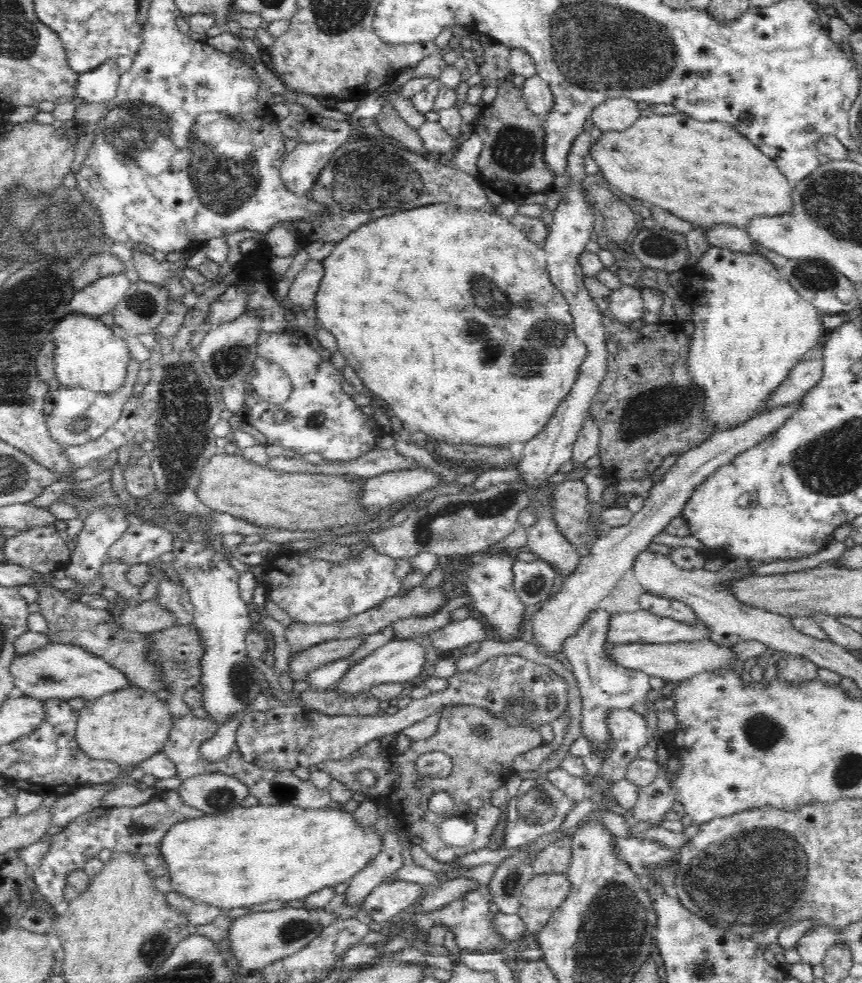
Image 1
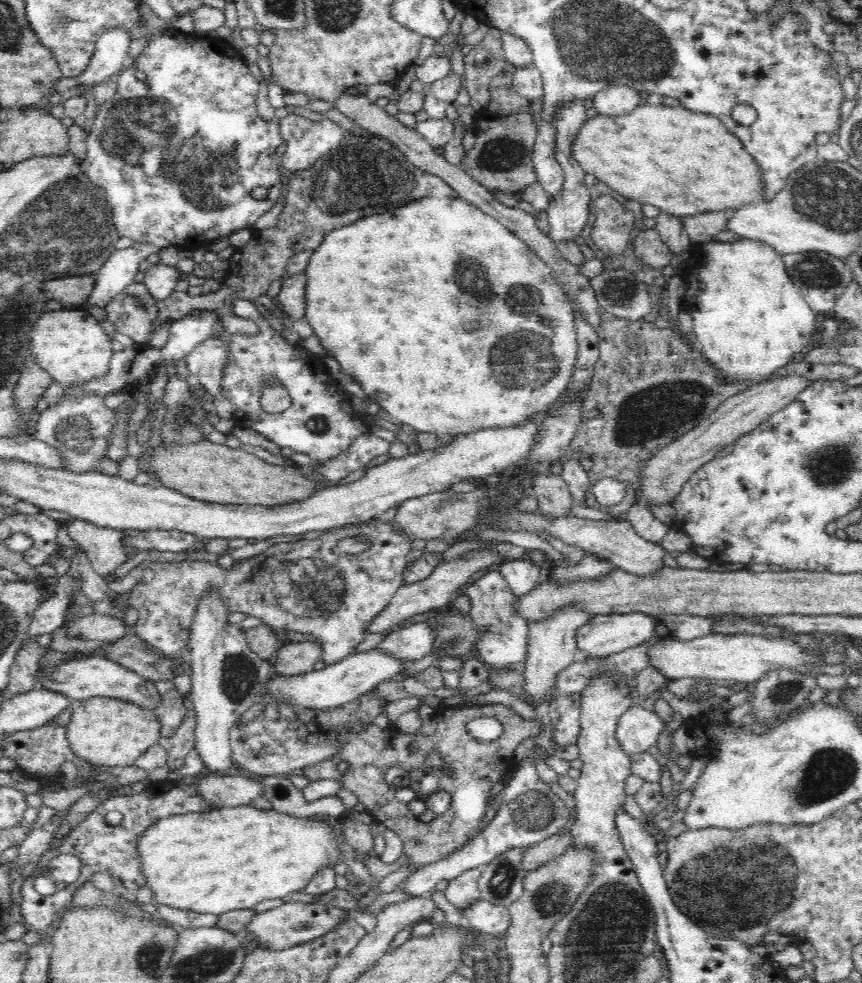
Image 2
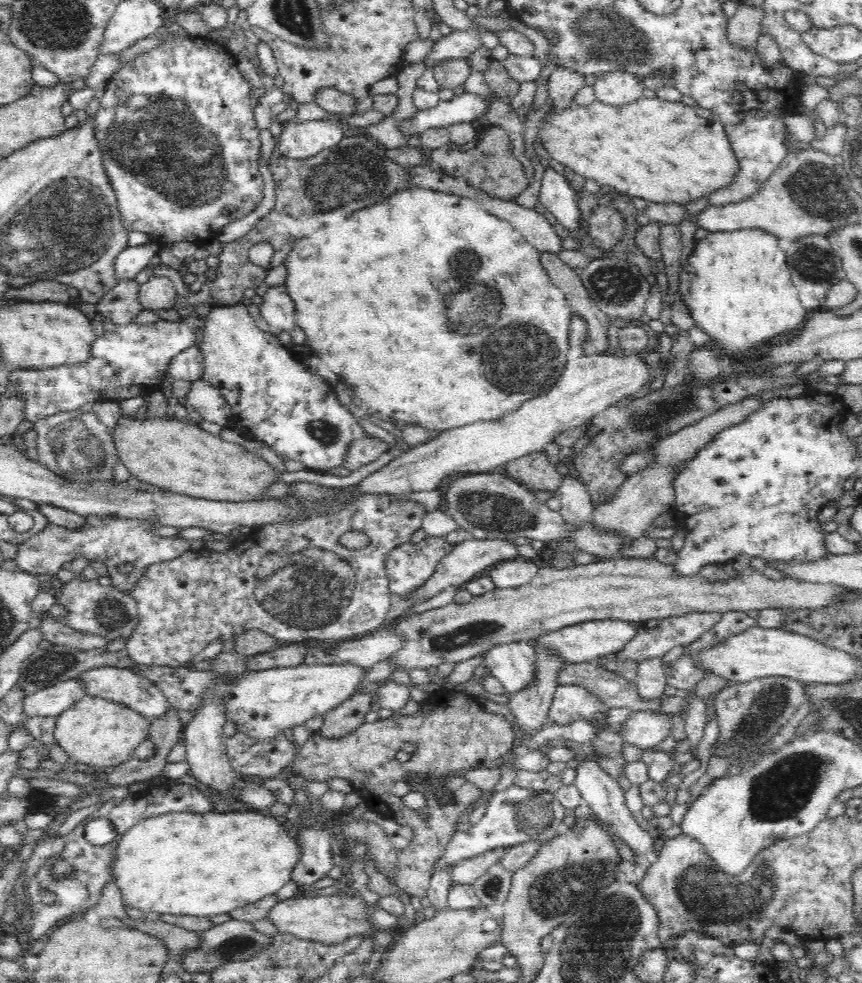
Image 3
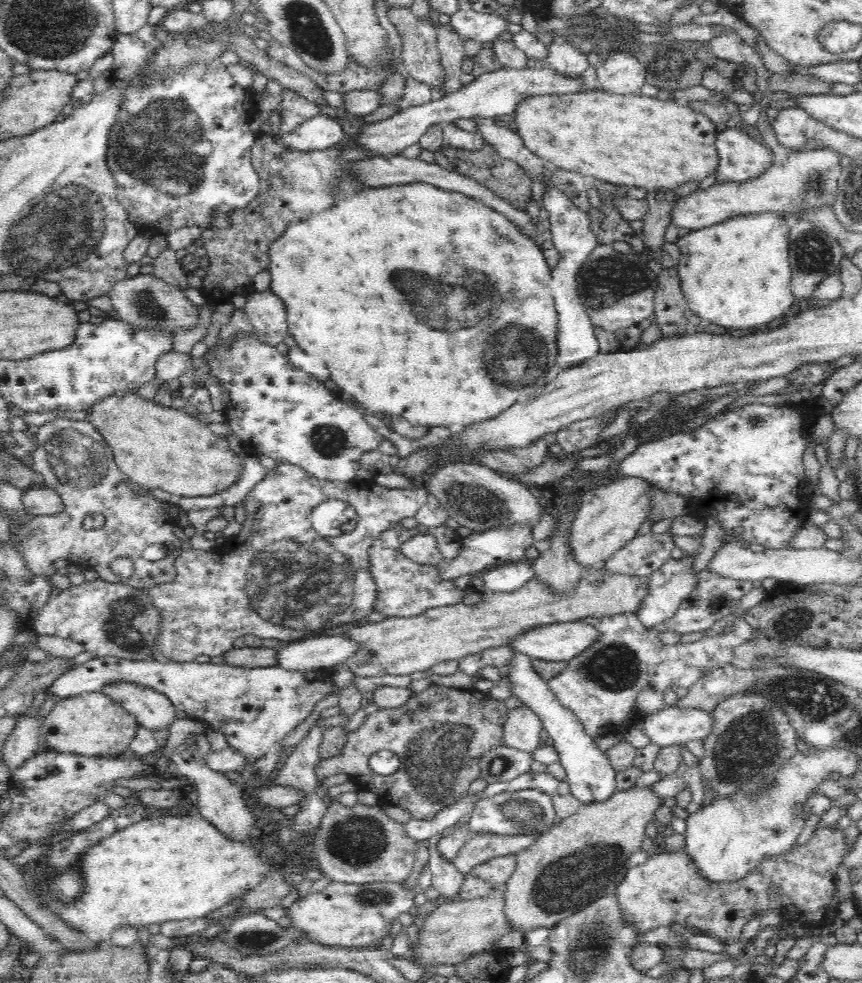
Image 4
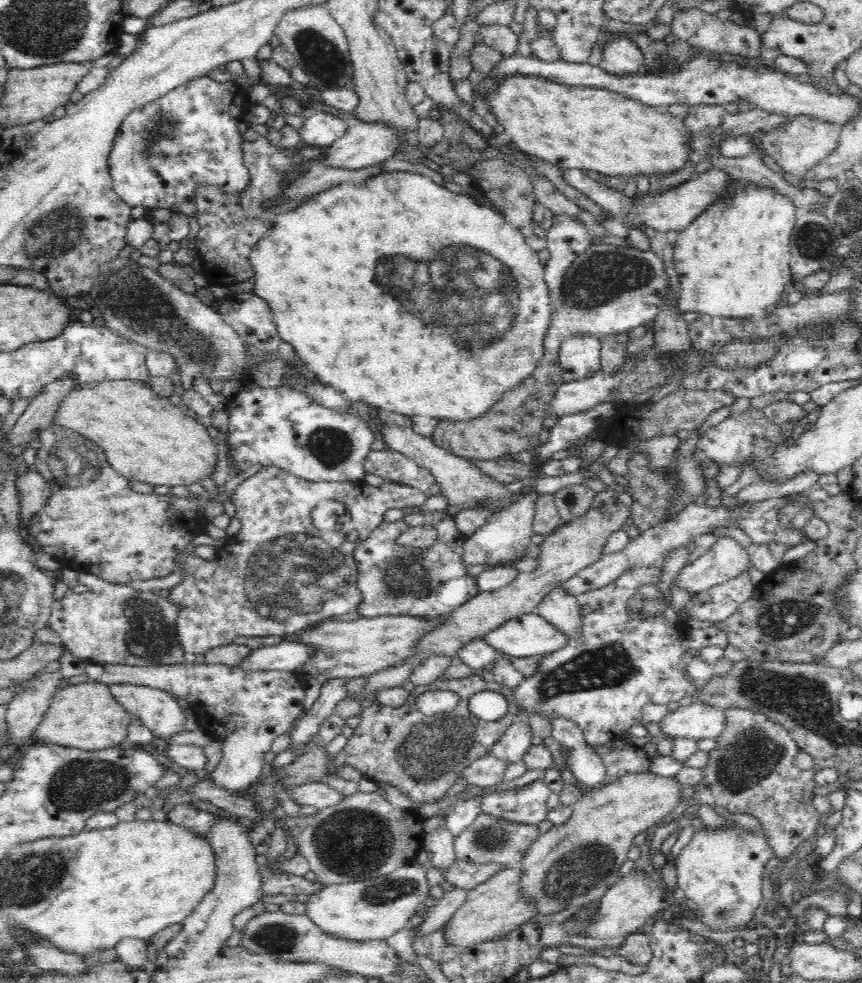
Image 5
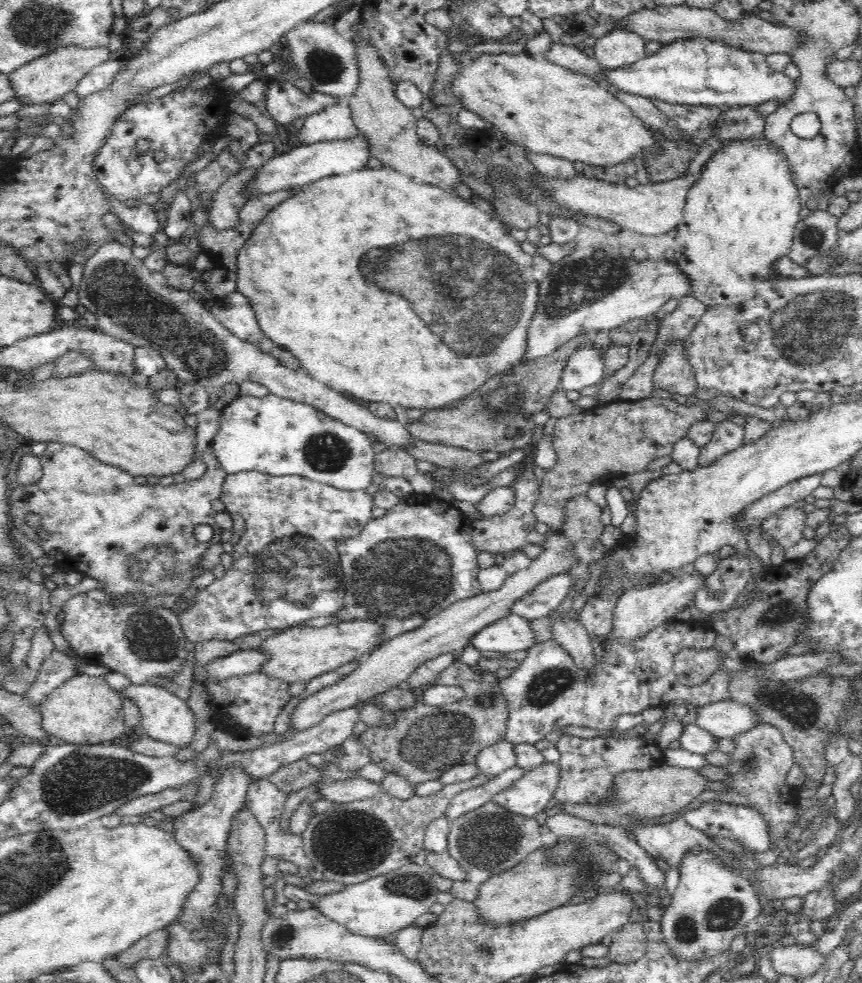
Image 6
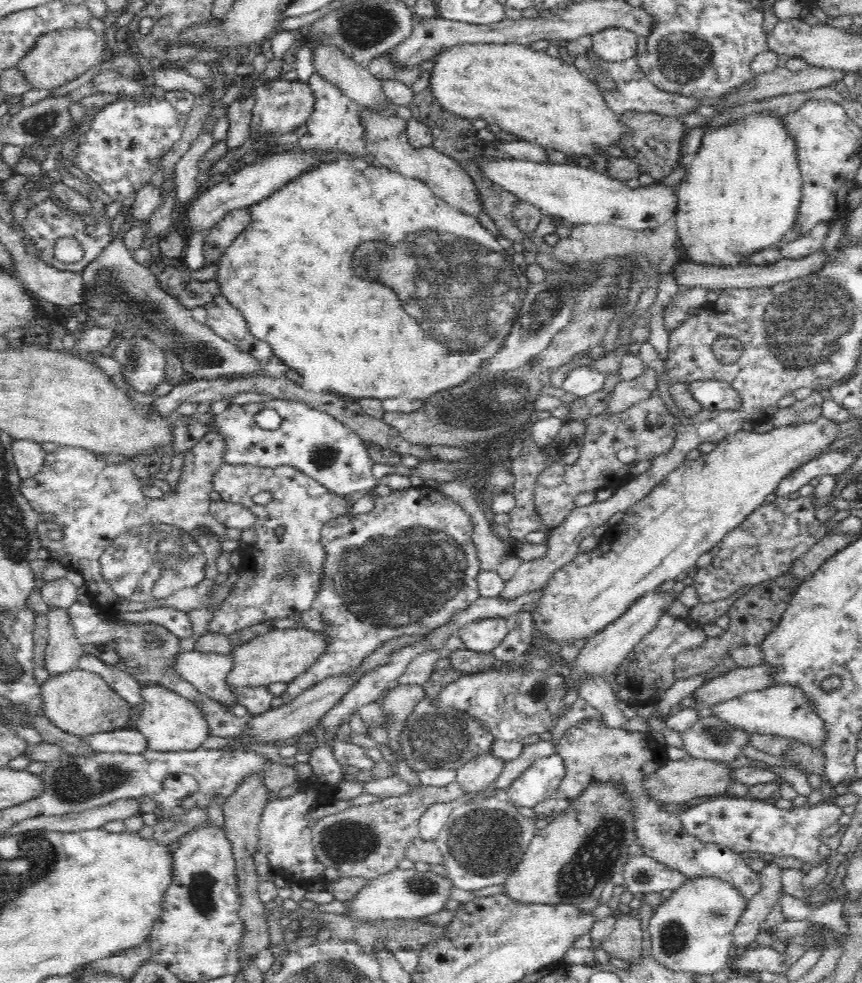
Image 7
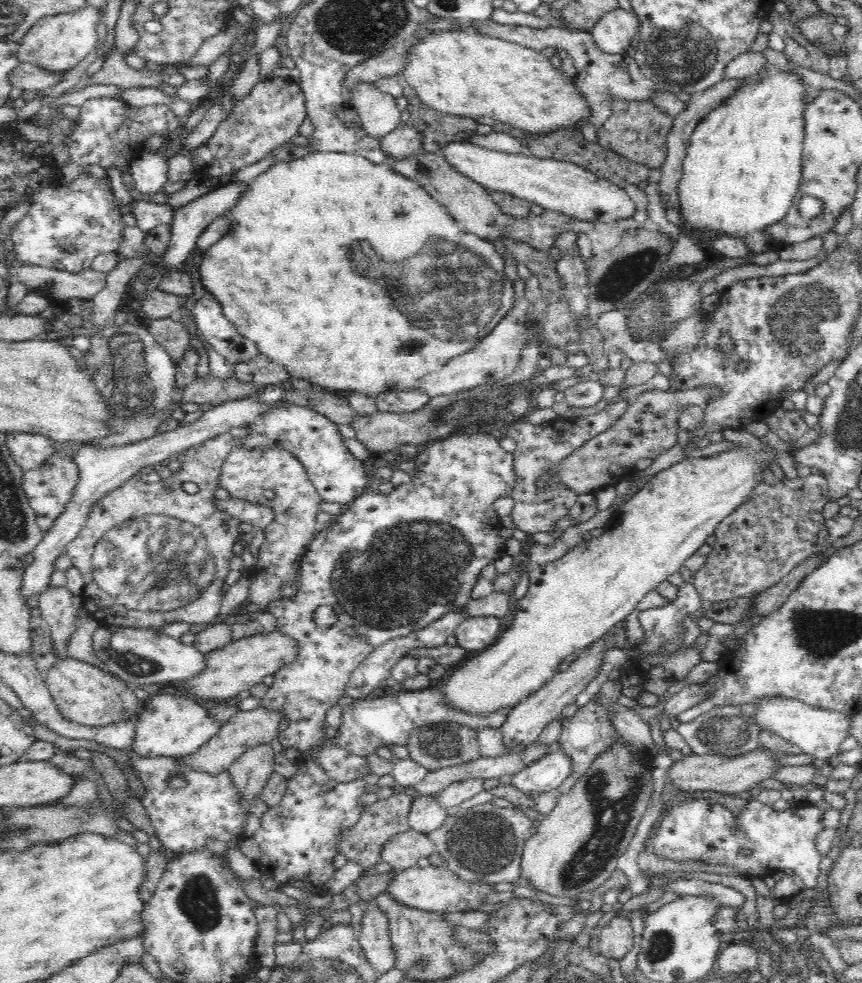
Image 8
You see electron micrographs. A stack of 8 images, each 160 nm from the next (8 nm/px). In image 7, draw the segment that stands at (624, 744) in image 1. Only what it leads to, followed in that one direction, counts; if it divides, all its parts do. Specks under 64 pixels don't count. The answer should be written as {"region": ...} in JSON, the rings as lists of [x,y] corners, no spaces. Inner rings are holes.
{"region":[[[798,683],[772,685],[766,690],[747,692],[739,697],[720,701],[711,705],[713,718],[723,722],[726,727],[750,735],[782,736],[788,740],[797,738],[801,742],[812,742],[819,749],[824,742],[824,722],[816,711],[807,707],[804,689]]]}

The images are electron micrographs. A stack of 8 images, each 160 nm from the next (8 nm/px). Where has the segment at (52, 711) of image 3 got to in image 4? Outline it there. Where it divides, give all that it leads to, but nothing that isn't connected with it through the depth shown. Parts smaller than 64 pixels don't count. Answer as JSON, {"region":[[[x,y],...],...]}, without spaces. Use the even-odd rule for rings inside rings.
{"region":[[[115,656],[93,657],[84,664],[74,667],[54,681],[48,689],[48,698],[54,696],[55,700],[68,700],[76,698],[80,694],[88,692],[98,692],[111,680],[124,679],[133,683],[144,685],[165,694],[176,710],[186,712],[192,719],[206,720],[212,728],[222,730],[227,737],[227,742],[246,756],[251,762],[257,762],[275,748],[288,734],[300,726],[322,702],[324,698],[336,694],[338,686],[334,684],[331,670],[324,669],[285,669],[278,665],[273,667],[248,668],[232,666],[226,662],[222,663],[198,663],[192,662],[172,662],[157,661],[152,658],[144,660],[128,660]]]}

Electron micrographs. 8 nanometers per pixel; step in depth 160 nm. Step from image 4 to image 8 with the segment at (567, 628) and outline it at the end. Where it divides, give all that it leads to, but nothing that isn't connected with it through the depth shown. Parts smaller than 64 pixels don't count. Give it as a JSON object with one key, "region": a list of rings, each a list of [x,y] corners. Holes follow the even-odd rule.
{"region":[[[470,616],[454,632],[458,644],[465,649],[482,651],[492,646],[504,630],[503,617]]]}

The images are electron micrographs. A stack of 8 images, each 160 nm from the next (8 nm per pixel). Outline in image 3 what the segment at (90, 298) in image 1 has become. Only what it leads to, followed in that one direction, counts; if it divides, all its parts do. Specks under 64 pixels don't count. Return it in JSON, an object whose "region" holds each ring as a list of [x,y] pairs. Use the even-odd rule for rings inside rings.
{"region":[[[148,240],[147,243],[129,246],[120,252],[114,260],[114,277],[116,282],[135,280],[136,276],[146,268],[150,268],[150,260],[156,256],[158,245]]]}

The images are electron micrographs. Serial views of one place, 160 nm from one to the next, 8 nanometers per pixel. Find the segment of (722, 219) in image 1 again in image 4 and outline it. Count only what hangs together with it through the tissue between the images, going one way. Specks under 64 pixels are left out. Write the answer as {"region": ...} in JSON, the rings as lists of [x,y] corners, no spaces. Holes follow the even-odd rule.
{"region":[[[601,90],[580,91],[574,94],[532,96],[520,102],[514,112],[518,134],[526,146],[543,158],[551,169],[562,168],[580,172],[614,186],[644,188],[647,192],[672,192],[688,182],[702,182],[716,172],[720,153],[716,148],[717,124],[686,102],[662,100],[642,94],[618,96]]]}

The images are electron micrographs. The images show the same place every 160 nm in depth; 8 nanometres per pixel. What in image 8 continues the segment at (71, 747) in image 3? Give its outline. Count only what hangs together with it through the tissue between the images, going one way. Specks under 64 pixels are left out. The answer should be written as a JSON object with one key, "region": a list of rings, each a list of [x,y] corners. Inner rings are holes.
{"region":[[[68,657],[57,660],[56,665],[44,674],[46,686],[62,716],[76,724],[101,727],[118,721],[134,719],[136,707],[143,700],[140,692],[130,690],[126,681],[108,674],[91,663]]]}

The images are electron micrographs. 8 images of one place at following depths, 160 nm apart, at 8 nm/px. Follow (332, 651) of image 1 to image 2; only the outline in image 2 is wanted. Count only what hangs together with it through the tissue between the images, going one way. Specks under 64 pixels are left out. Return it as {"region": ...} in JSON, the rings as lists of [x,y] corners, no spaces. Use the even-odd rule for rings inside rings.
{"region":[[[295,641],[277,650],[273,664],[274,673],[283,676],[298,676],[312,672],[316,662],[322,660],[322,641]]]}

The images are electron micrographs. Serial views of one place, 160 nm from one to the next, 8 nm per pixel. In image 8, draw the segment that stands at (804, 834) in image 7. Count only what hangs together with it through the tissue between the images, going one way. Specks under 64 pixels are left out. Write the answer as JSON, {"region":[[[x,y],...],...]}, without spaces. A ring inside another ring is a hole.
{"region":[[[676,794],[665,805],[665,809],[666,812],[660,816],[658,827],[649,830],[648,838],[645,840],[645,852],[675,862],[698,861],[720,865],[723,868],[729,867],[738,870],[740,875],[767,880],[774,872],[790,869],[804,880],[807,888],[817,886],[822,855],[816,846],[816,838],[826,828],[822,808],[795,804],[789,810],[774,810],[771,805],[753,798],[736,818],[736,814],[722,804],[709,804],[705,799],[682,798]],[[742,850],[747,850],[748,854],[744,855]]]}

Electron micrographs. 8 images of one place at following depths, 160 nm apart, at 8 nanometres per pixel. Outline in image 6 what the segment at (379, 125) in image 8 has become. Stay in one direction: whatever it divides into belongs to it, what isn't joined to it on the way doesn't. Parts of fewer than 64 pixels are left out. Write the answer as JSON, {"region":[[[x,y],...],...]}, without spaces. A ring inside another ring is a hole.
{"region":[[[308,19],[300,21],[284,33],[282,44],[299,74],[312,84],[312,90],[342,98],[357,89],[359,66],[356,61],[356,45],[345,34],[340,34],[333,23]]]}

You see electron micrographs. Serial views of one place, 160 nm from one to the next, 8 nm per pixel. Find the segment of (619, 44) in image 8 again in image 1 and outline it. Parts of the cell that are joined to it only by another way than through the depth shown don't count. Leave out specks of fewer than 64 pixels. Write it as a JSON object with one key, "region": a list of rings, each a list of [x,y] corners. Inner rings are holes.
{"region":[[[612,98],[594,108],[591,118],[594,126],[604,132],[624,132],[641,117],[640,109],[628,98]]]}

